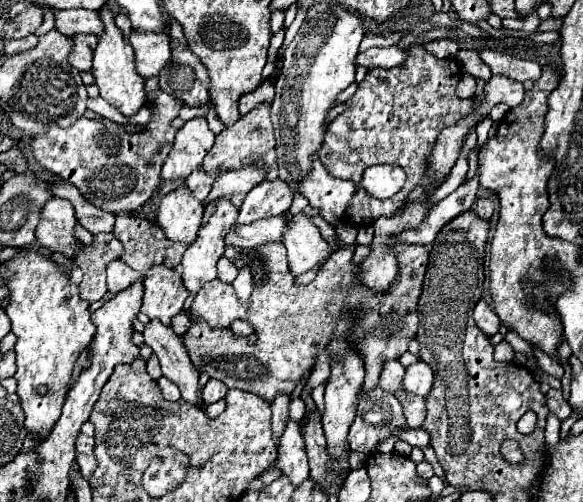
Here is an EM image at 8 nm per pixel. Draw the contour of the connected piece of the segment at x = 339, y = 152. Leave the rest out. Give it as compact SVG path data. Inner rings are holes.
M419 43L409 47L407 57L399 67L375 67L367 71L365 79L357 85L355 95L345 101L343 113L327 127L325 141L319 149L319 161L331 175L337 179L349 179L355 185L359 185L367 167L377 163L395 163L405 169L407 185L383 201L357 187L345 209L345 219L349 223L371 225L375 219L393 215L399 211L399 207L403 207L403 199L407 199L411 187L423 179L423 159L431 155L431 147L435 147L435 135L471 111L473 99L459 99L455 93L459 77L461 65L457 59L437 59Z

